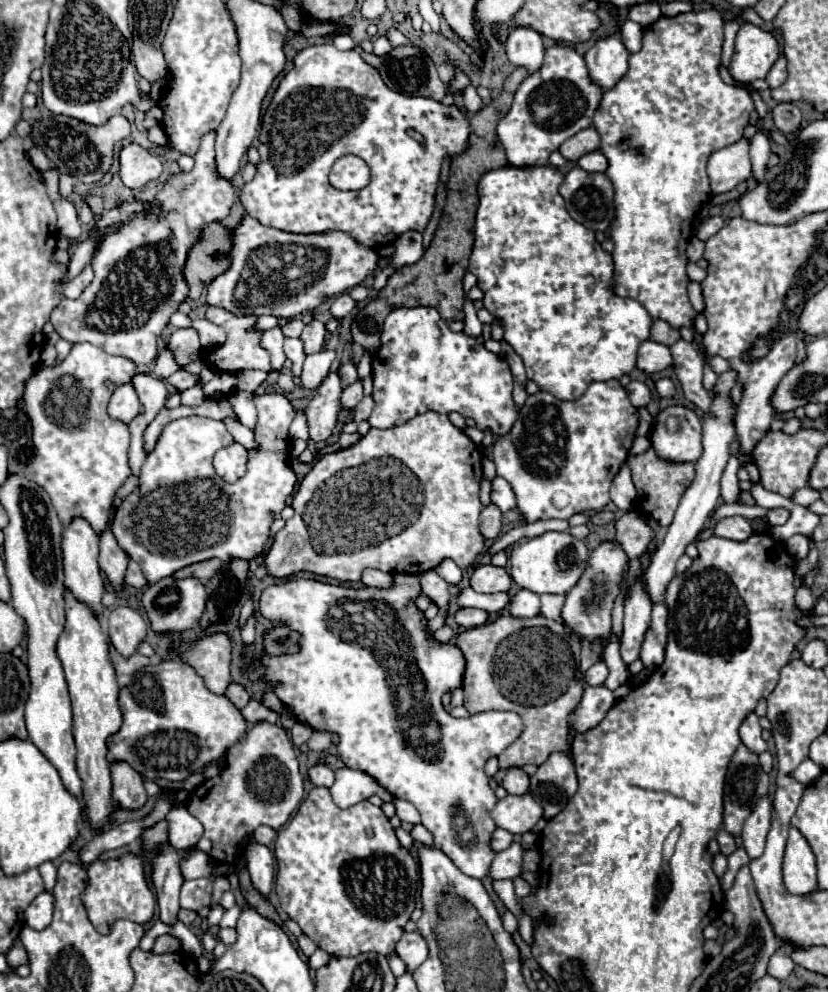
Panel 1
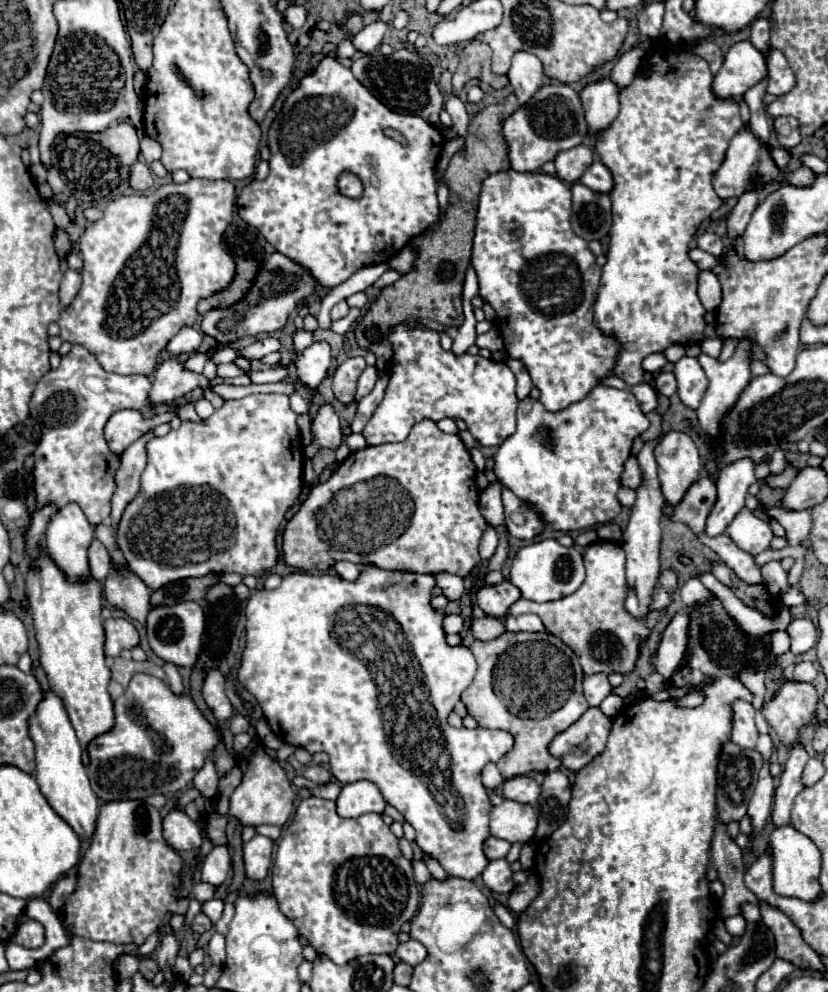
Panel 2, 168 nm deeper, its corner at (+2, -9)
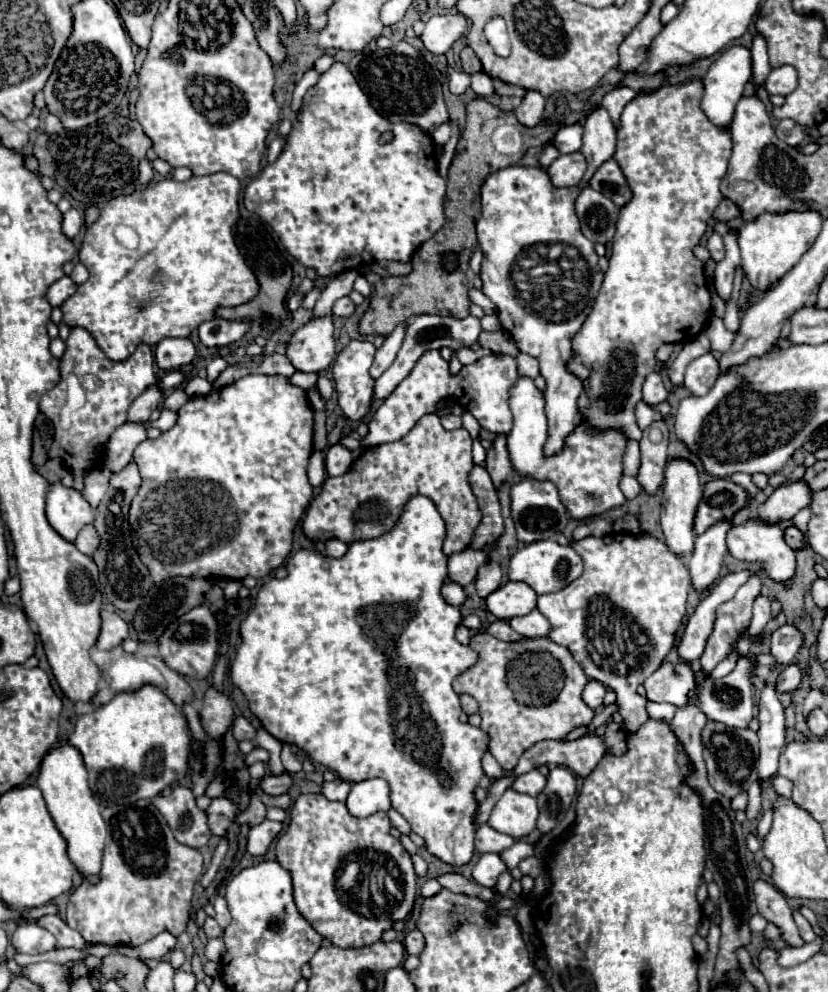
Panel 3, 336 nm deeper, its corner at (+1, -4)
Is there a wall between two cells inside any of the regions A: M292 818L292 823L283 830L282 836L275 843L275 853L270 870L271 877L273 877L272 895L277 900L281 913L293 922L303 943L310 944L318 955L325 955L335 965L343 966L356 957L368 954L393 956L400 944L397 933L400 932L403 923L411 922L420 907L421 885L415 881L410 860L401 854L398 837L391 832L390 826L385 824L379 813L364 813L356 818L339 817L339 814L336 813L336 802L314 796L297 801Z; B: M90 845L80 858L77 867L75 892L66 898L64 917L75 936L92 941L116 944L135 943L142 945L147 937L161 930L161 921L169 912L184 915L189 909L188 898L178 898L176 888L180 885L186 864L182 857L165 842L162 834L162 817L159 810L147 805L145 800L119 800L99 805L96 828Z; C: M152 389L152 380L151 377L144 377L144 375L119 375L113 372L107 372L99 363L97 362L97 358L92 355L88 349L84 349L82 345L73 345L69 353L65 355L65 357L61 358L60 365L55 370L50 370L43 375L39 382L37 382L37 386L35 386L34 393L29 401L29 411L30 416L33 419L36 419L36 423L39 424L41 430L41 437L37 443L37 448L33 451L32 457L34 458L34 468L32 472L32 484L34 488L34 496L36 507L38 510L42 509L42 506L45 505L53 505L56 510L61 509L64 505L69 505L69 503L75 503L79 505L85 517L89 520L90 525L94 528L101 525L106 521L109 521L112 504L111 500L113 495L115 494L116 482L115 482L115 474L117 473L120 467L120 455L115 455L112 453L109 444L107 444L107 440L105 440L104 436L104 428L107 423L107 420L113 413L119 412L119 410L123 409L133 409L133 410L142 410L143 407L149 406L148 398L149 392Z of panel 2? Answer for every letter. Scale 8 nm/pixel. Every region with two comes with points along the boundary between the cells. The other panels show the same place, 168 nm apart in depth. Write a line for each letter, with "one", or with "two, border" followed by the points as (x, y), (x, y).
A: one
B: one
C: one

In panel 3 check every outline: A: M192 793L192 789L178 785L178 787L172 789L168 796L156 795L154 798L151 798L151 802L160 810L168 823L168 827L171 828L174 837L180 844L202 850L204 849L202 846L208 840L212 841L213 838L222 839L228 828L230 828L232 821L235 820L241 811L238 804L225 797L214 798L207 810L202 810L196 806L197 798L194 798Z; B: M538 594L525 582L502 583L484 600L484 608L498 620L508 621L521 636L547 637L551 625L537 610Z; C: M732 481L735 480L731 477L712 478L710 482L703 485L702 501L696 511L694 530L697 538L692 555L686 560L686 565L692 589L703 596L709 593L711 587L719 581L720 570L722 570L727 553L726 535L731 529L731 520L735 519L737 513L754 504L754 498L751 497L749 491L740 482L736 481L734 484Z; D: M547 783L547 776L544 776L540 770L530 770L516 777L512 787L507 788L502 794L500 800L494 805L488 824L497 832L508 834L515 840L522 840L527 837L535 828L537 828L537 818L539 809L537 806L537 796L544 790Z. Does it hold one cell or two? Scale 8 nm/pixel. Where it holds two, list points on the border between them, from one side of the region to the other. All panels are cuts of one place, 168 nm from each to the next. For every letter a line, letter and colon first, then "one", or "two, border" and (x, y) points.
A: two, border (205, 810), (207, 826), (213, 837)
B: two, border (536, 609), (534, 608), (524, 615), (514, 616), (508, 621)
C: two, border (730, 521), (722, 519), (697, 535)
D: two, border (511, 789), (524, 793), (536, 797)

